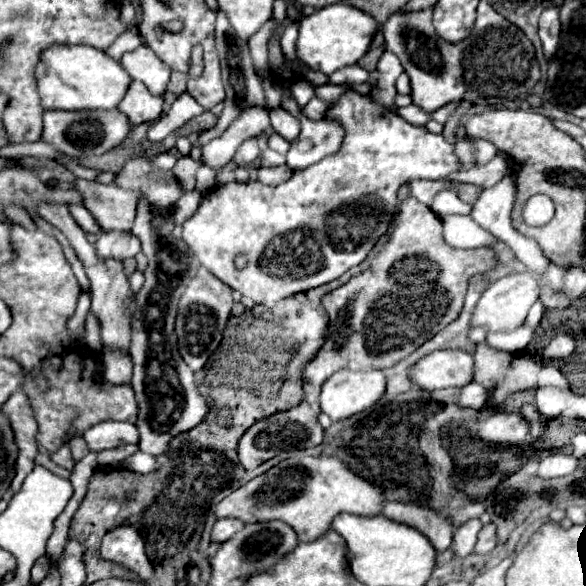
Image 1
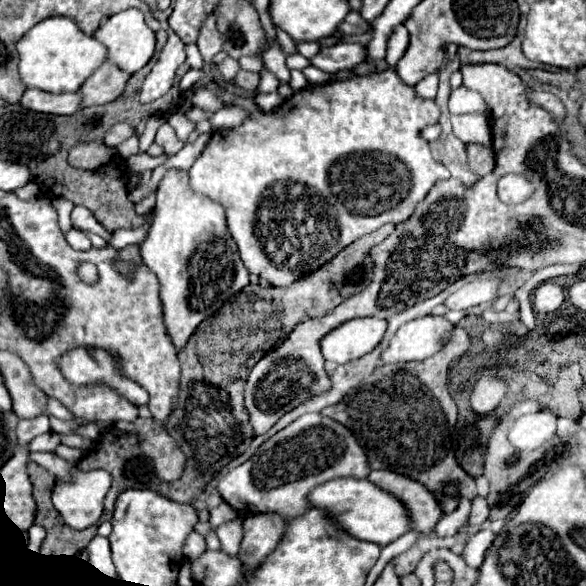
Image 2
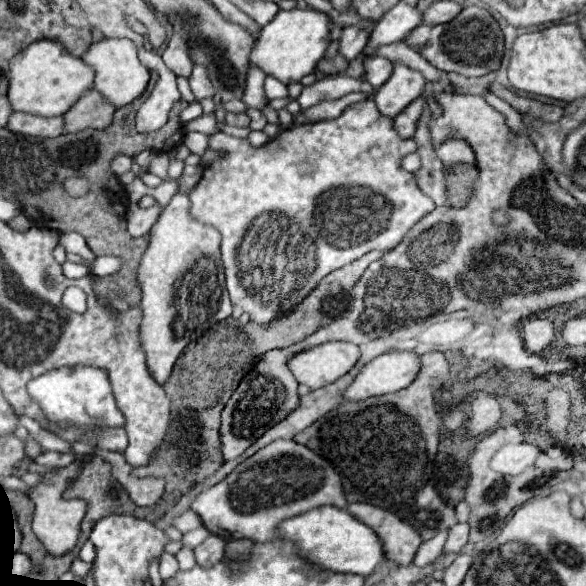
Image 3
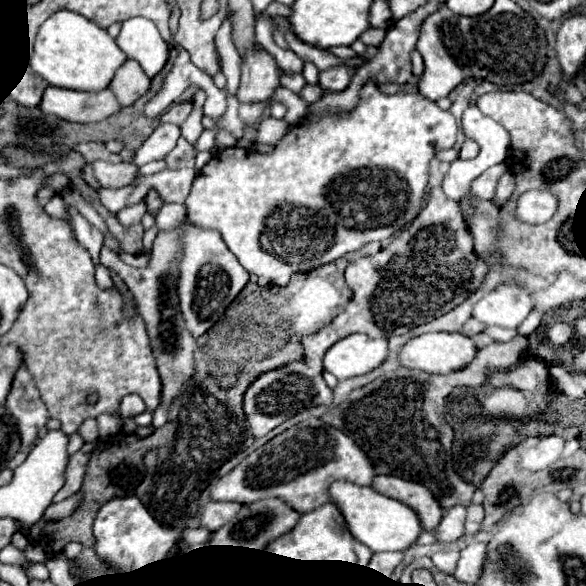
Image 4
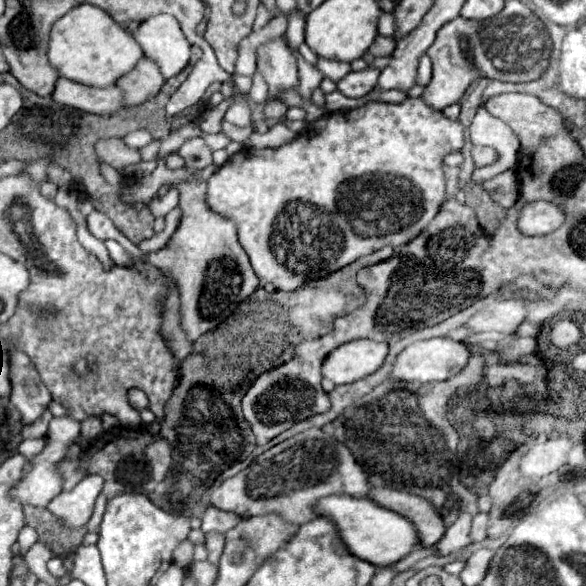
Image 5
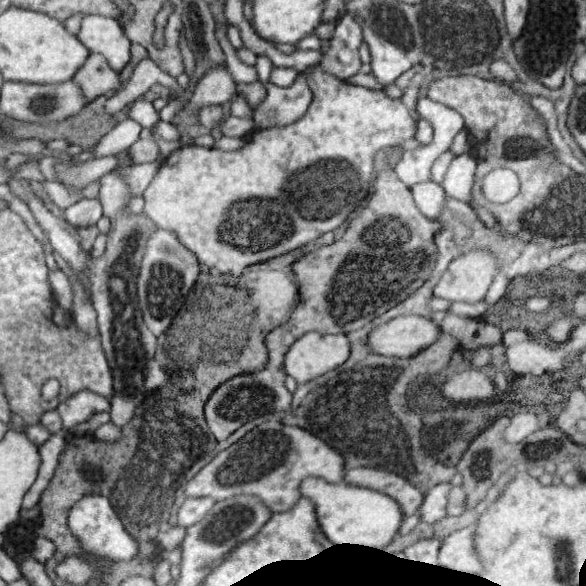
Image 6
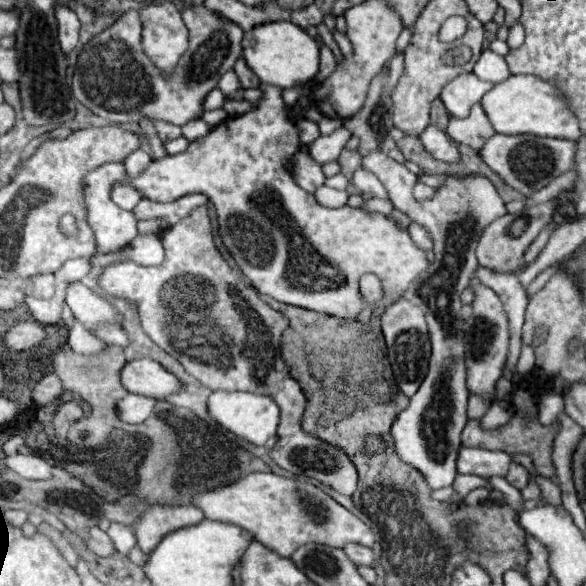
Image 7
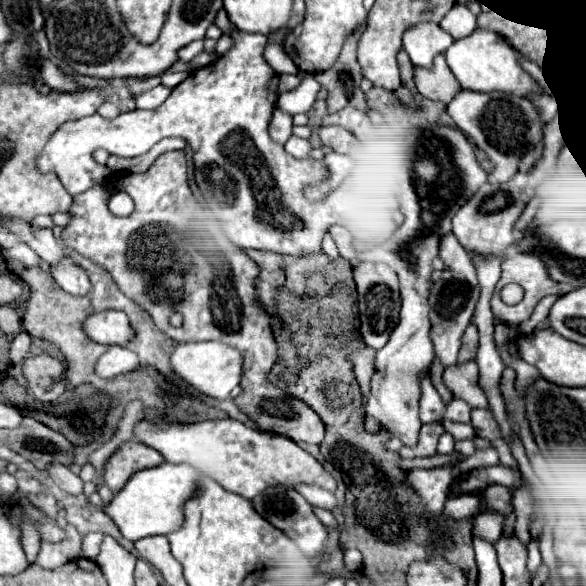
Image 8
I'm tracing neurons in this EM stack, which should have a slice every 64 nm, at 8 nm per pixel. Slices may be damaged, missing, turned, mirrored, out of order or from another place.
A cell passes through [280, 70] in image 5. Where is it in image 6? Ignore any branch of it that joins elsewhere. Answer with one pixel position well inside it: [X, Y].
[217, 87]

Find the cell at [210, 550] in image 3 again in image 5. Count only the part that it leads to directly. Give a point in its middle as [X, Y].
[215, 543]

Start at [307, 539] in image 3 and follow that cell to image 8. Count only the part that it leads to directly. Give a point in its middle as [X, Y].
[152, 501]

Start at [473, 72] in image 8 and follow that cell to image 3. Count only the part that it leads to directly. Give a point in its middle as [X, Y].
[45, 80]

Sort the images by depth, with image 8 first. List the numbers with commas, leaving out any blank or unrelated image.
8, 7, 1, 6, 4, 5, 2, 3

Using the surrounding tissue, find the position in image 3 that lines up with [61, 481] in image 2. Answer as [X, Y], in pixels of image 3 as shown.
[42, 510]

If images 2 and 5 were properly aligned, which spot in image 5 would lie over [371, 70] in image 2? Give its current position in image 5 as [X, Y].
[389, 94]

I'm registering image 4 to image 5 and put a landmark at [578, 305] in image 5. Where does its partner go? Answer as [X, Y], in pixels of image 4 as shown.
[570, 301]

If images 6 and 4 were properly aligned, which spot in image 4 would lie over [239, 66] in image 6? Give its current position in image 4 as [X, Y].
[282, 67]

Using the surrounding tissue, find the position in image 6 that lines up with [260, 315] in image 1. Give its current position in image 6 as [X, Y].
[224, 281]

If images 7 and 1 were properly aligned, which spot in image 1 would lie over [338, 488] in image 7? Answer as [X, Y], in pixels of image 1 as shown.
[259, 464]

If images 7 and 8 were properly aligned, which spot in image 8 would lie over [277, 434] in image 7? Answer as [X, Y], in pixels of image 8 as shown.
[245, 382]

